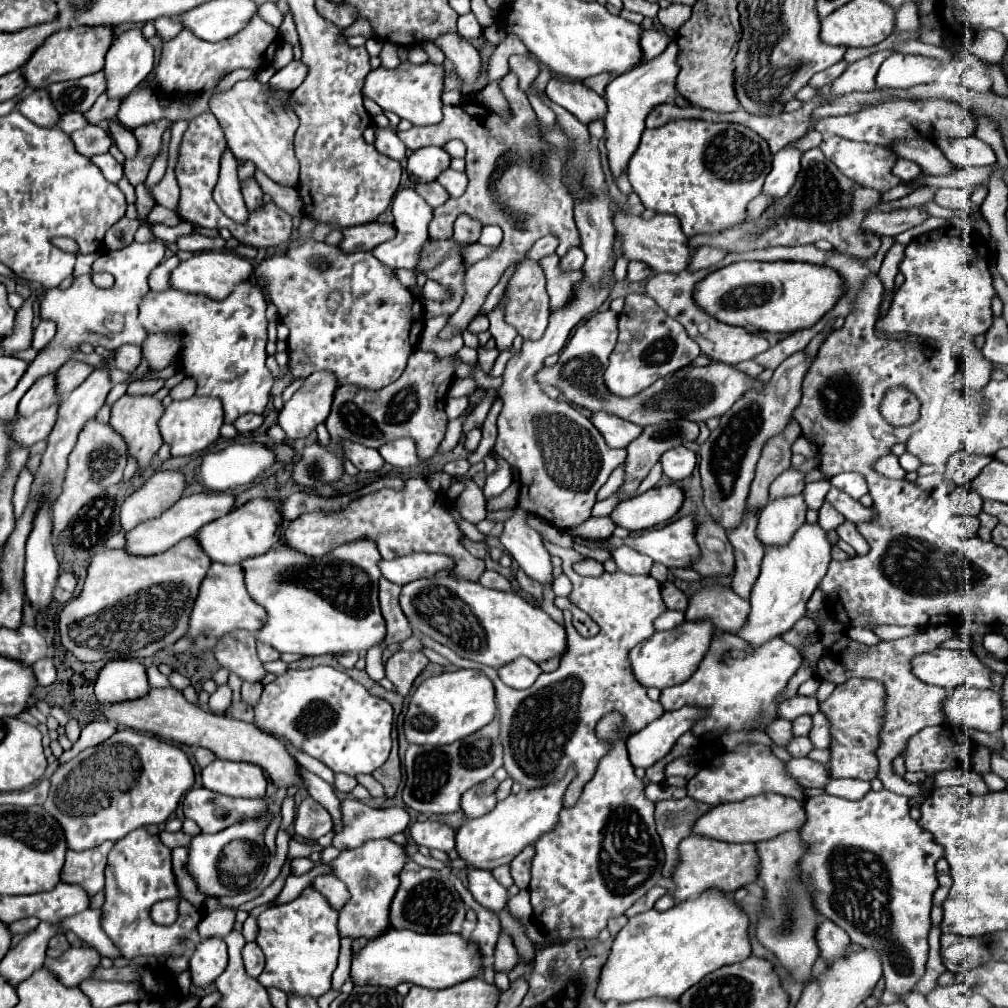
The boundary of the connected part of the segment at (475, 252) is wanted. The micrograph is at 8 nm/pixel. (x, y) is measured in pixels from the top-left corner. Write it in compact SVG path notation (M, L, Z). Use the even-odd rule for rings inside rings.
M471 244L471 246L465 246L461 248L461 258L463 258L463 264L469 268L473 266L475 262L483 260L489 256L489 252L493 252L495 248L487 248L487 246L481 246L481 244Z

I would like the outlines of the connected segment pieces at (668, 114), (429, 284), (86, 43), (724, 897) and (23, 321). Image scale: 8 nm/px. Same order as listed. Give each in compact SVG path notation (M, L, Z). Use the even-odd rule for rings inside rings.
M661 104L657 108L651 110L651 114L647 116L647 128L659 128L671 120L677 118L701 118L705 110L689 106L689 108L679 108L675 104Z
M427 280L423 286L423 296L429 300L443 300L445 298L445 288L437 284L435 280Z
M79 26L79 28L67 28L51 34L43 46L35 50L31 60L23 66L23 72L27 76L27 82L31 88L45 88L53 82L65 82L65 80L77 80L83 76L89 76L93 72L103 70L103 58L107 50L113 44L113 26Z
M711 888L711 890L705 890L705 894L679 902L665 912L647 910L629 918L627 926L621 928L621 932L613 940L611 956L601 972L597 998L601 998L603 1002L607 1000L633 1002L633 1000L653 998L653 996L679 998L685 990L689 990L689 986L697 984L703 976L723 966L743 962L749 956L751 956L749 916L729 894L721 892L719 888Z
M34 296L29 297L23 302L21 308L17 310L13 334L1 342L3 348L7 348L7 350L21 350L21 348L27 348L31 344L34 300Z

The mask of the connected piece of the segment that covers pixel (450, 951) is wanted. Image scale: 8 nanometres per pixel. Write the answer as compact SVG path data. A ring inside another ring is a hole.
M387 930L383 936L367 942L363 950L353 956L351 980L353 984L375 984L395 988L401 982L417 984L431 990L451 988L459 982L477 978L483 972L479 946L467 942L461 934L417 934L413 930Z

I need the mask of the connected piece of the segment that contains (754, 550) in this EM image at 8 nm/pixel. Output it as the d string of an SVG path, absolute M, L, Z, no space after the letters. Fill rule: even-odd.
M745 510L741 524L737 528L727 530L727 538L735 552L735 576L731 588L741 596L749 598L749 590L753 588L753 582L757 580L757 574L761 570L761 560L765 554L765 546L757 542L755 526L761 510Z

